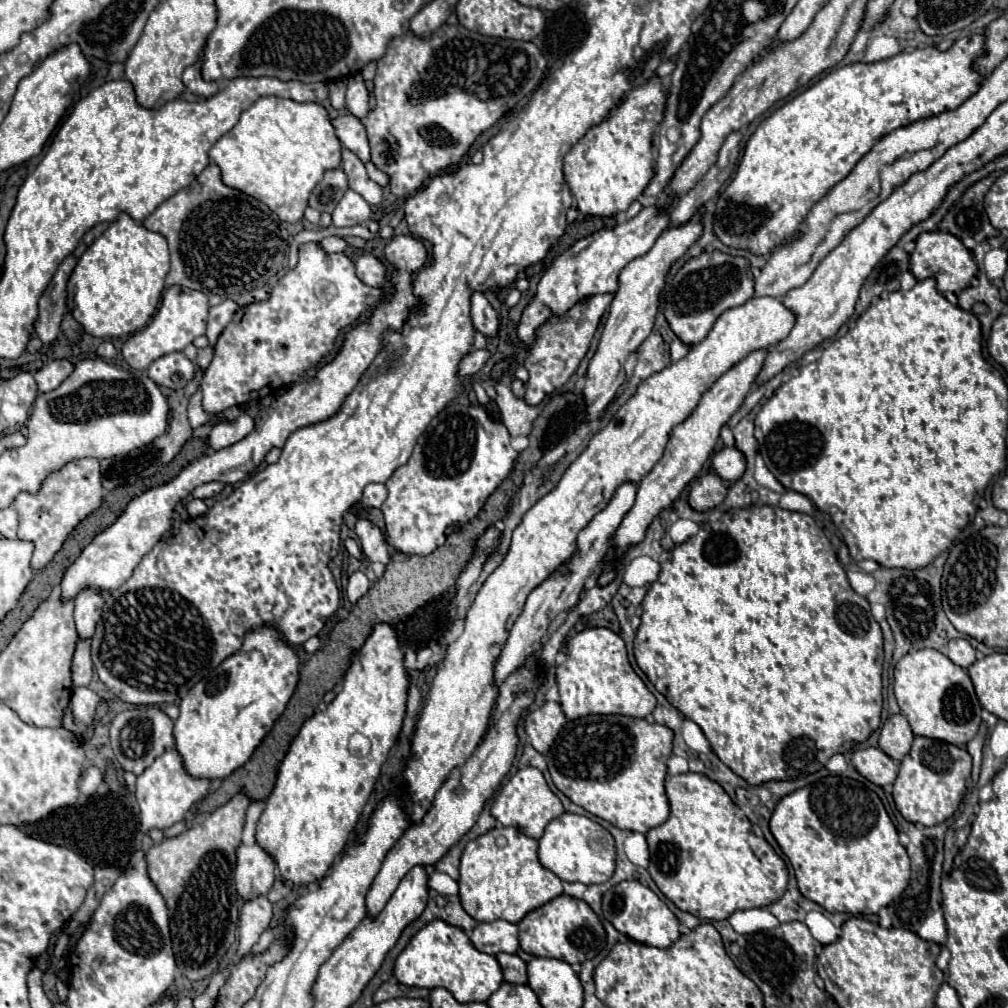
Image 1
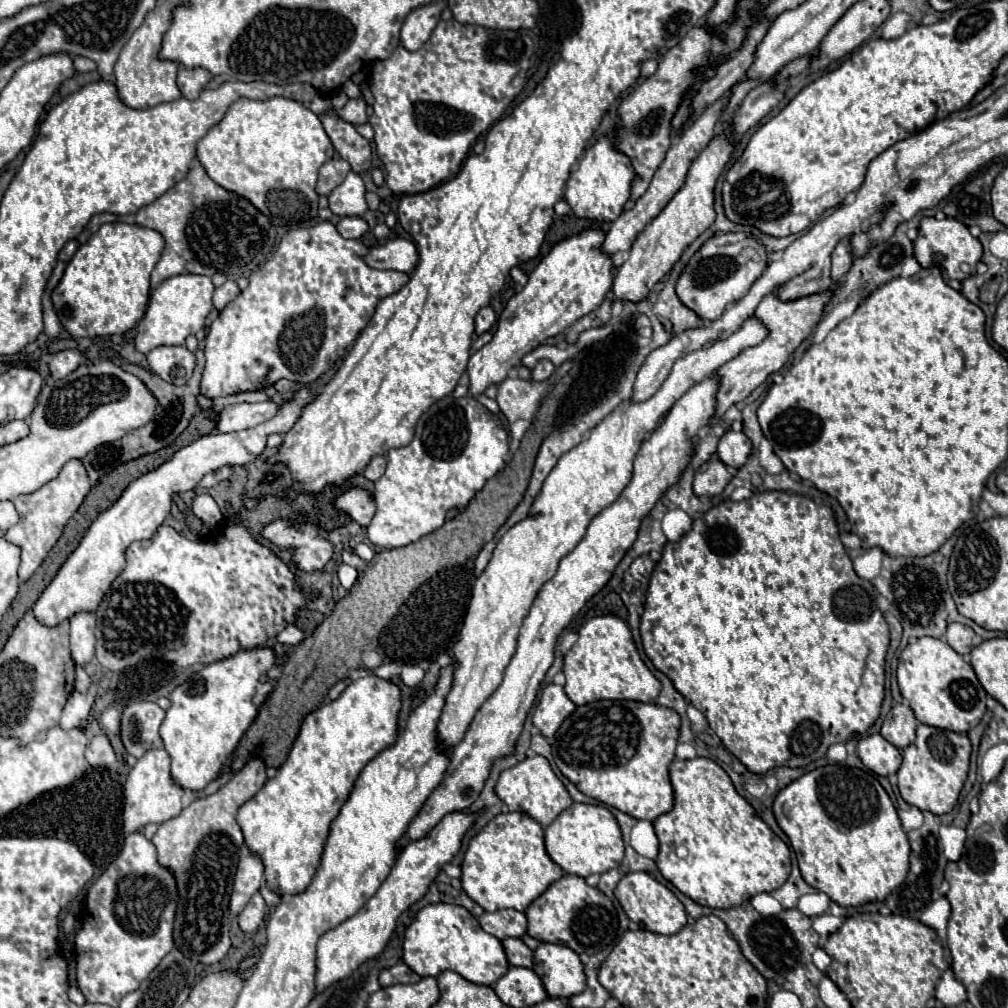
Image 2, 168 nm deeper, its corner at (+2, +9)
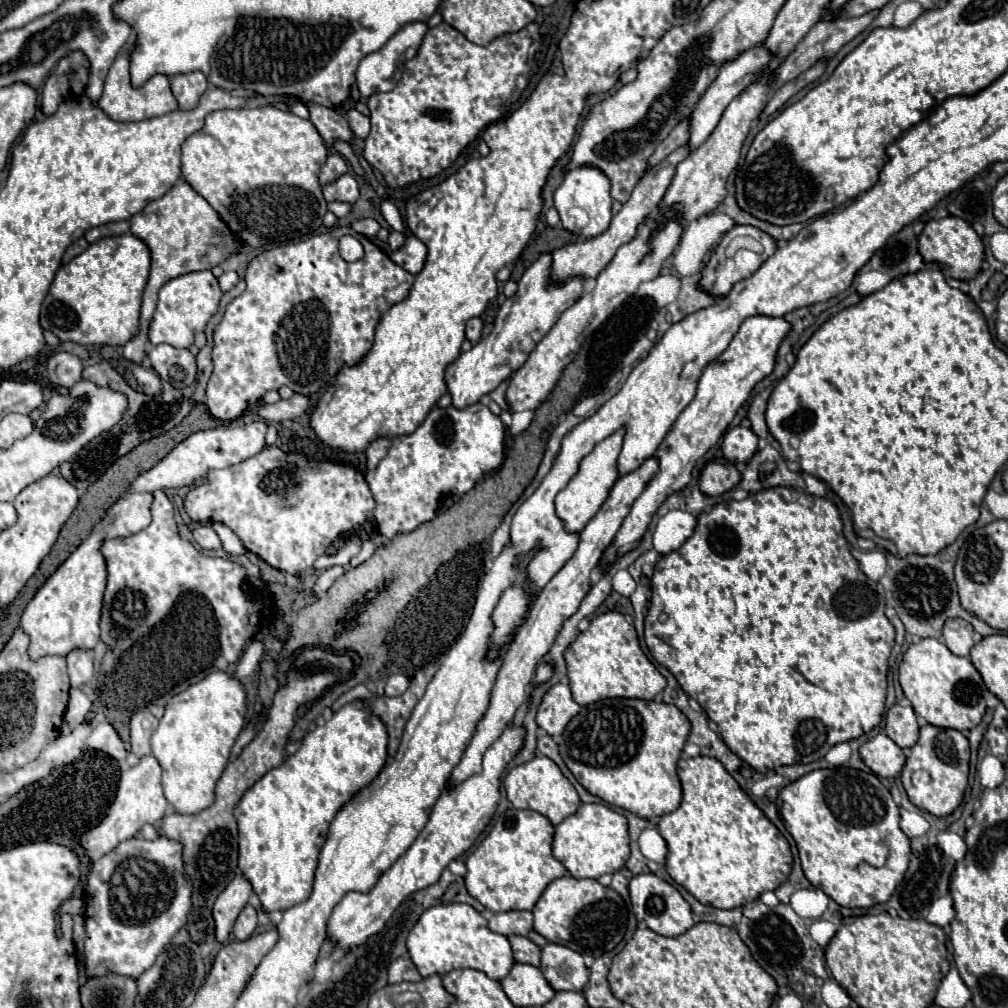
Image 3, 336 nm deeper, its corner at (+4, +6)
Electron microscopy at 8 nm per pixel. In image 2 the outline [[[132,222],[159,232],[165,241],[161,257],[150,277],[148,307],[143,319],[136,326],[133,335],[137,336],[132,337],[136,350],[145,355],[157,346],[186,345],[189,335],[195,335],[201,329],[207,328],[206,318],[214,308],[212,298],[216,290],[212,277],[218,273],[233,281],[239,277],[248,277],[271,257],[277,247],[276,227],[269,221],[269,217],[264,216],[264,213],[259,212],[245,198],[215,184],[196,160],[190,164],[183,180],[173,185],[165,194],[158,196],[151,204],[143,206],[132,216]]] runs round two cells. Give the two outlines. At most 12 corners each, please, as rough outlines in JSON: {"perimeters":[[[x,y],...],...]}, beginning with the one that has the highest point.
{"perimeters":[[[194,160],[132,222],[165,241],[150,291],[183,274],[236,281],[276,227]],[[183,274],[150,293],[132,337],[147,355],[207,328],[212,277]]]}

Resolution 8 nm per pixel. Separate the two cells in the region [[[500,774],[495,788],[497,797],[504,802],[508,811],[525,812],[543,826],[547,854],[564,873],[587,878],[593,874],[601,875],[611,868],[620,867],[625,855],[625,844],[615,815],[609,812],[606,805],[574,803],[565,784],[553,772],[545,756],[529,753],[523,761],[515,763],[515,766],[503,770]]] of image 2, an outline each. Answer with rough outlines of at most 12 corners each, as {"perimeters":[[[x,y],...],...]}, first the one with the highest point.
{"perimeters":[[[545,756],[503,770],[507,810],[544,829],[574,803]],[[573,803],[544,829],[547,854],[587,878],[625,844],[602,804]]]}

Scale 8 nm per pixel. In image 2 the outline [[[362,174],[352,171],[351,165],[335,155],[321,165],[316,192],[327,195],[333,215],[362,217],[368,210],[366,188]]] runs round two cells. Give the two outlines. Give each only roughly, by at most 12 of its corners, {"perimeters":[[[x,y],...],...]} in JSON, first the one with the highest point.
{"perimeters":[[[335,155],[321,165],[316,192],[329,195],[351,165]],[[360,173],[327,195],[333,215],[362,217],[368,206]]]}

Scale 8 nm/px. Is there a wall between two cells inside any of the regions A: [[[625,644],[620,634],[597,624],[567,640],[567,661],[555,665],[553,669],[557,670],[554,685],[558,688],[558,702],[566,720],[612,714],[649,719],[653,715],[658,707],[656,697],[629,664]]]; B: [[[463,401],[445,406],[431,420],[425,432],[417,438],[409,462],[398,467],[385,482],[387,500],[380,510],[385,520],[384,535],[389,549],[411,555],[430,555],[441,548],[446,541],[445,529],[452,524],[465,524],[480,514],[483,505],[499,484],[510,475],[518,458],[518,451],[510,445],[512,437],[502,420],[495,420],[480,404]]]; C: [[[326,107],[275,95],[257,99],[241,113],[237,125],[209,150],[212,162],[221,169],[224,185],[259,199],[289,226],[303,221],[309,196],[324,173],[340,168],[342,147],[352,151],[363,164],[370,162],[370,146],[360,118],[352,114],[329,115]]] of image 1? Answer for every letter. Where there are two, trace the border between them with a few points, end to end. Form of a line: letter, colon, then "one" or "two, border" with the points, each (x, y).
A: one
B: one
C: two, border (333, 115), (331, 124), (334, 127), (335, 136), (342, 146)

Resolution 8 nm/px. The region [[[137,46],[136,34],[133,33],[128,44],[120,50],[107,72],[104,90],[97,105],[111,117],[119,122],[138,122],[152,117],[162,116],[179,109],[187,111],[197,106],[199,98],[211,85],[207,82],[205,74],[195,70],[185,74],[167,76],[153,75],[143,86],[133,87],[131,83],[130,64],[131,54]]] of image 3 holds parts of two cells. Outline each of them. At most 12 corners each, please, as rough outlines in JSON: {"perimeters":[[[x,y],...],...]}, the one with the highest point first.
{"perimeters":[[[133,33],[107,72],[97,105],[119,122],[177,110],[170,76],[131,83]],[[200,70],[172,75],[178,108],[195,108],[211,87]]]}

